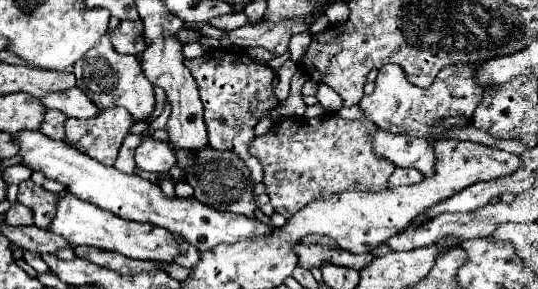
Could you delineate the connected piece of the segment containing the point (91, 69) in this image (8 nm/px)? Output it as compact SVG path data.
M109 34L99 38L99 42L79 62L75 62L75 78L77 88L83 90L99 110L121 106L129 110L135 122L141 122L147 120L155 108L153 84L145 78L139 60L135 56L117 54L109 42Z

